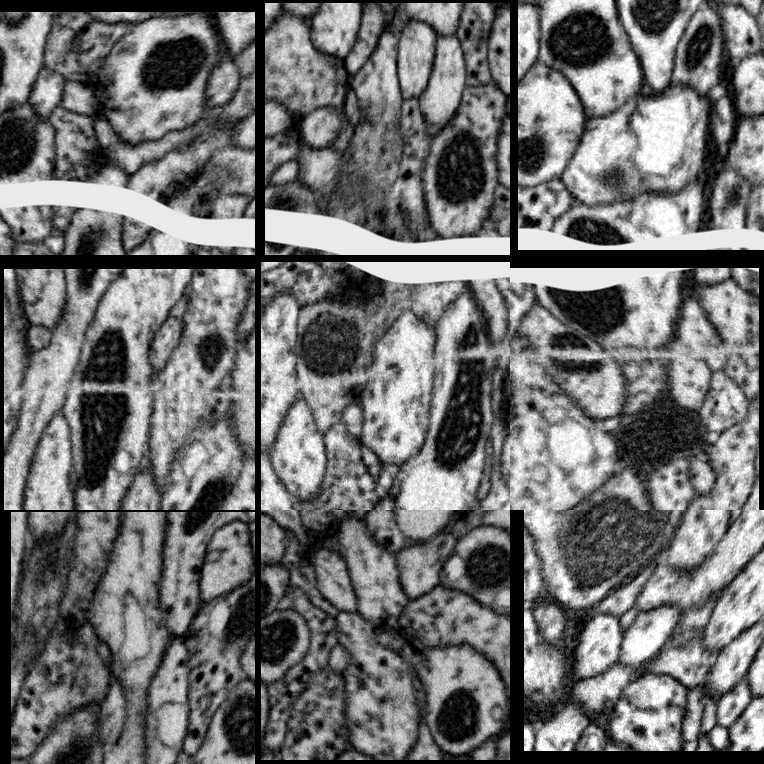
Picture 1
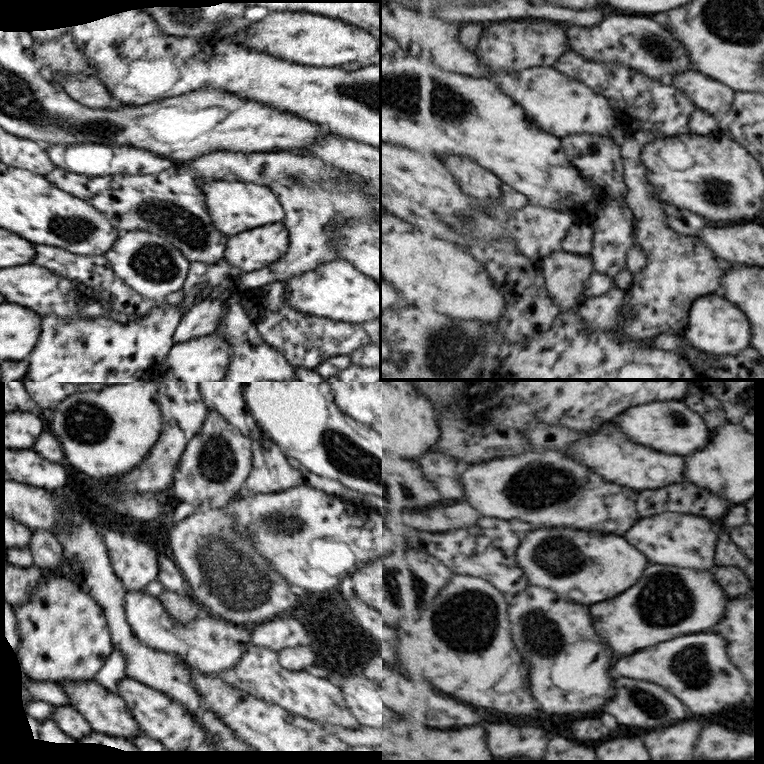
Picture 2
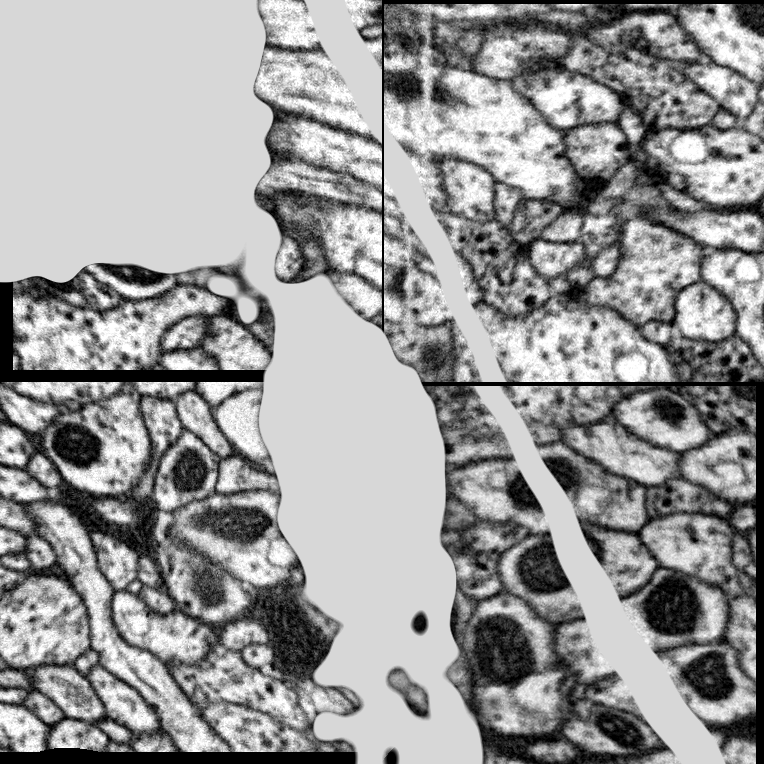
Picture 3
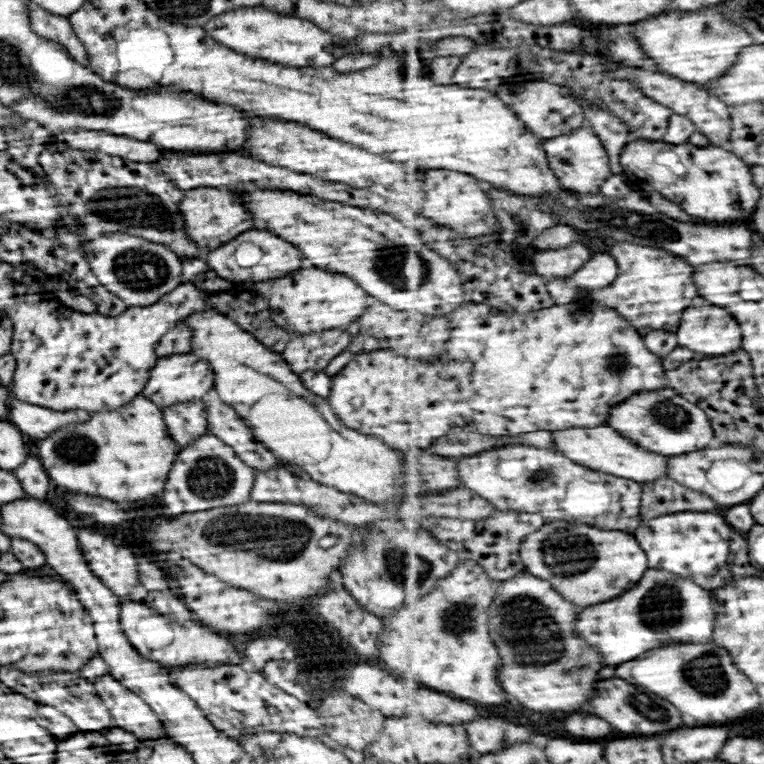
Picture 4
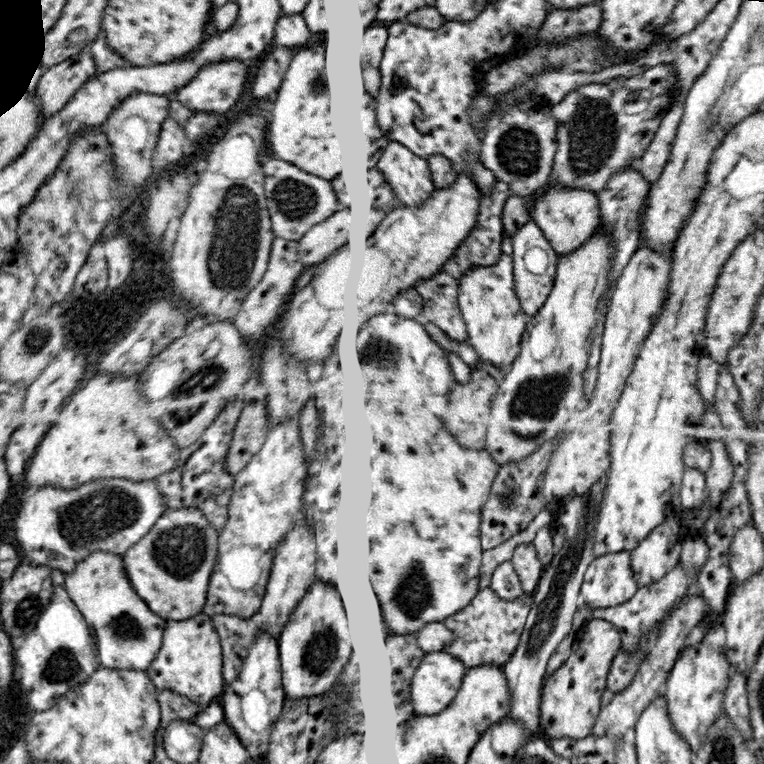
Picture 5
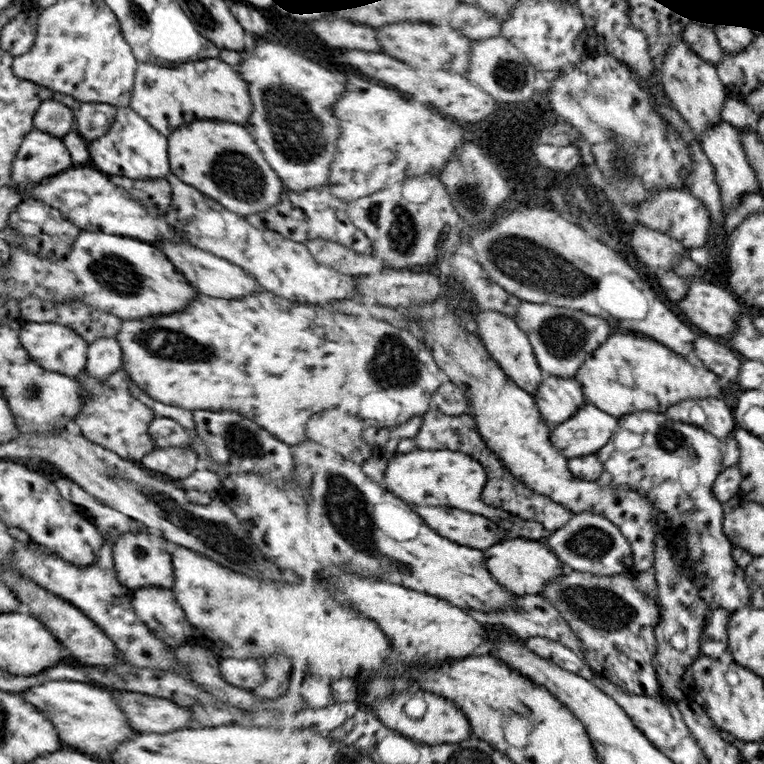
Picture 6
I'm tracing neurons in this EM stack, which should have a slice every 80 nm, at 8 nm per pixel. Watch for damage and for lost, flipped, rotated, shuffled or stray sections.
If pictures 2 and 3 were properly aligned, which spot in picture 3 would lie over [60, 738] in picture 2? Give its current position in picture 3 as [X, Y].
[38, 724]

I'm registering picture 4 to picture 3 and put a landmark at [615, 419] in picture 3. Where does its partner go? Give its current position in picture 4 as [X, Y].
[619, 422]

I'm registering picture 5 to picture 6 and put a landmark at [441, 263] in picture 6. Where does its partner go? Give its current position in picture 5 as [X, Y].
[252, 323]

